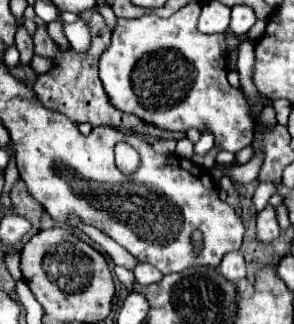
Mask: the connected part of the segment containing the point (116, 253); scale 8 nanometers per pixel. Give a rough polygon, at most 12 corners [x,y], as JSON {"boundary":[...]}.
{"boundary":[[70,215],[69,224],[96,241],[116,265],[134,271],[136,259],[96,227]]}

